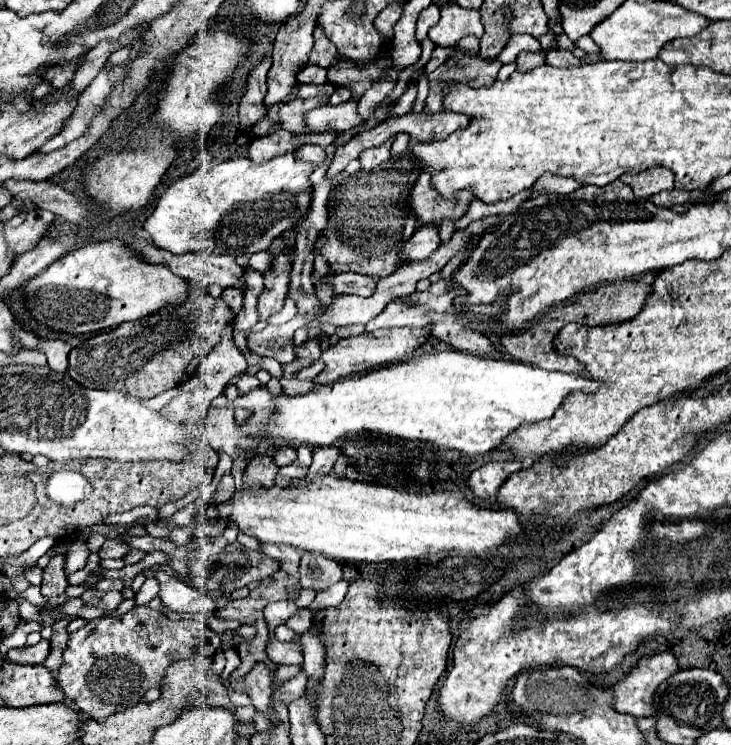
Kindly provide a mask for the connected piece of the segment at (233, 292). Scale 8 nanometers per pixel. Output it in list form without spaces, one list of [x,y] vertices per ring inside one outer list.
[[[234,286],[234,288],[226,288],[224,292],[222,292],[222,298],[226,300],[226,304],[230,306],[230,308],[234,308],[236,312],[242,308],[242,302],[244,302],[244,292],[238,292],[238,288]]]

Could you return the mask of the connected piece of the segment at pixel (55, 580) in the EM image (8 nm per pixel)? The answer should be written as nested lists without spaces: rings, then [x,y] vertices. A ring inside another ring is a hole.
[[[58,554],[44,568],[42,594],[44,596],[60,596],[66,590],[66,586],[68,586],[68,580],[66,580],[66,572],[64,572],[64,554]]]

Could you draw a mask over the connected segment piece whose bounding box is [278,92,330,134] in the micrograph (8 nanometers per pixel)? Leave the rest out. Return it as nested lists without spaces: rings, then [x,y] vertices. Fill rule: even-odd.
[[[318,94],[318,96],[312,96],[312,98],[294,98],[290,102],[284,102],[282,108],[280,108],[280,126],[288,132],[294,132],[294,134],[302,134],[302,132],[308,132],[308,126],[304,122],[304,114],[312,108],[318,108],[318,106],[324,106],[328,104],[330,96],[328,94]]]

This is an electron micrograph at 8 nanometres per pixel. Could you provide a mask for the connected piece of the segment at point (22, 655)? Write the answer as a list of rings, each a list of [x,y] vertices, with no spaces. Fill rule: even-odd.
[[[40,640],[36,646],[24,646],[8,650],[6,660],[12,664],[42,664],[50,654],[50,642]]]

